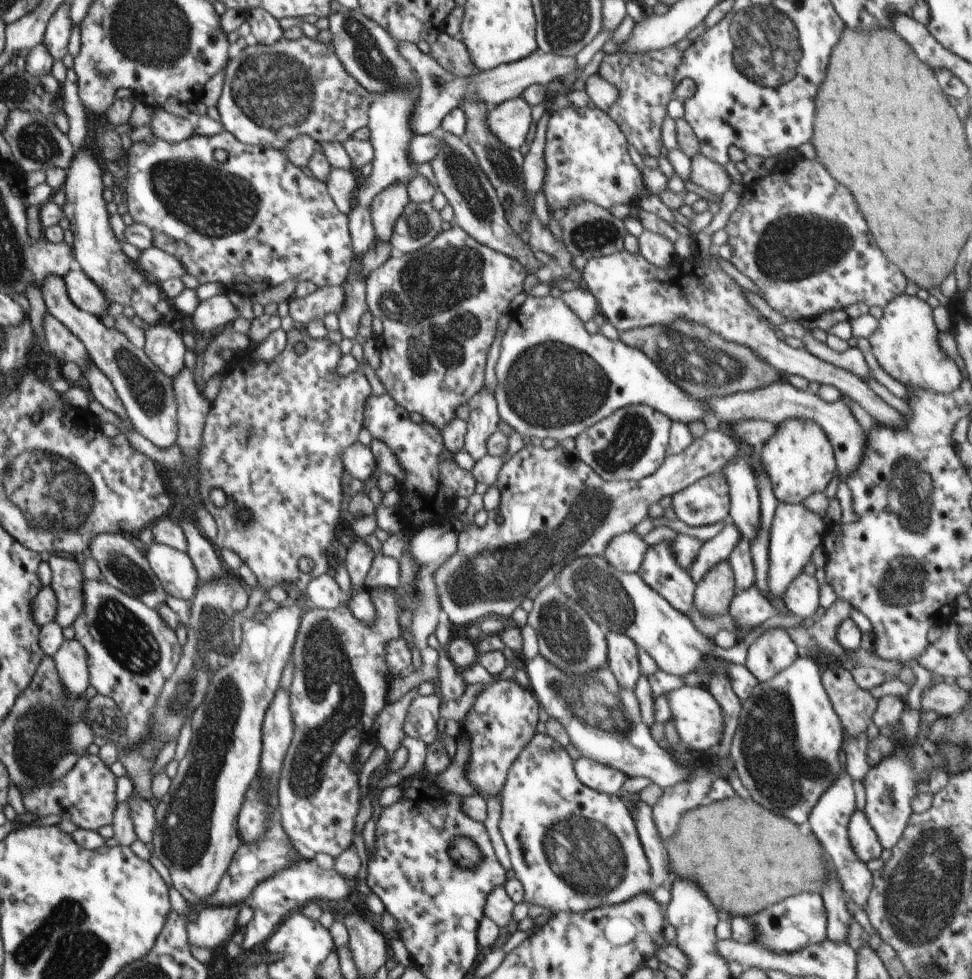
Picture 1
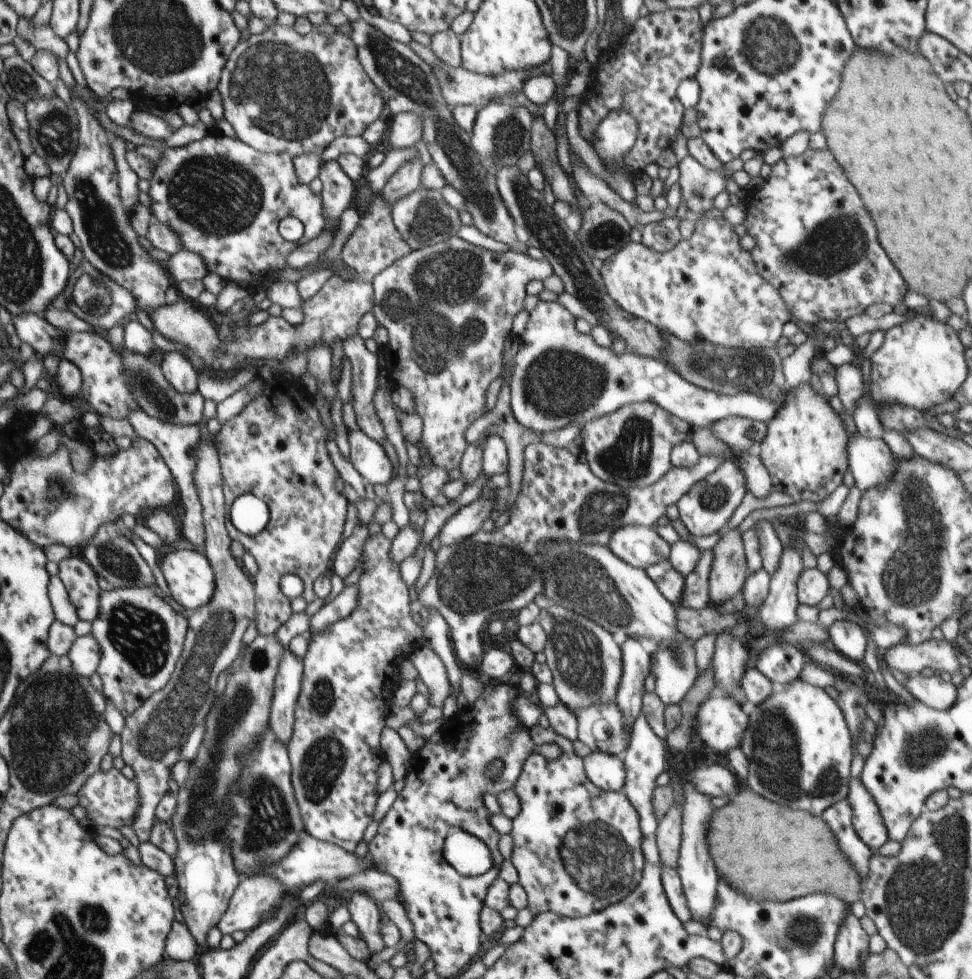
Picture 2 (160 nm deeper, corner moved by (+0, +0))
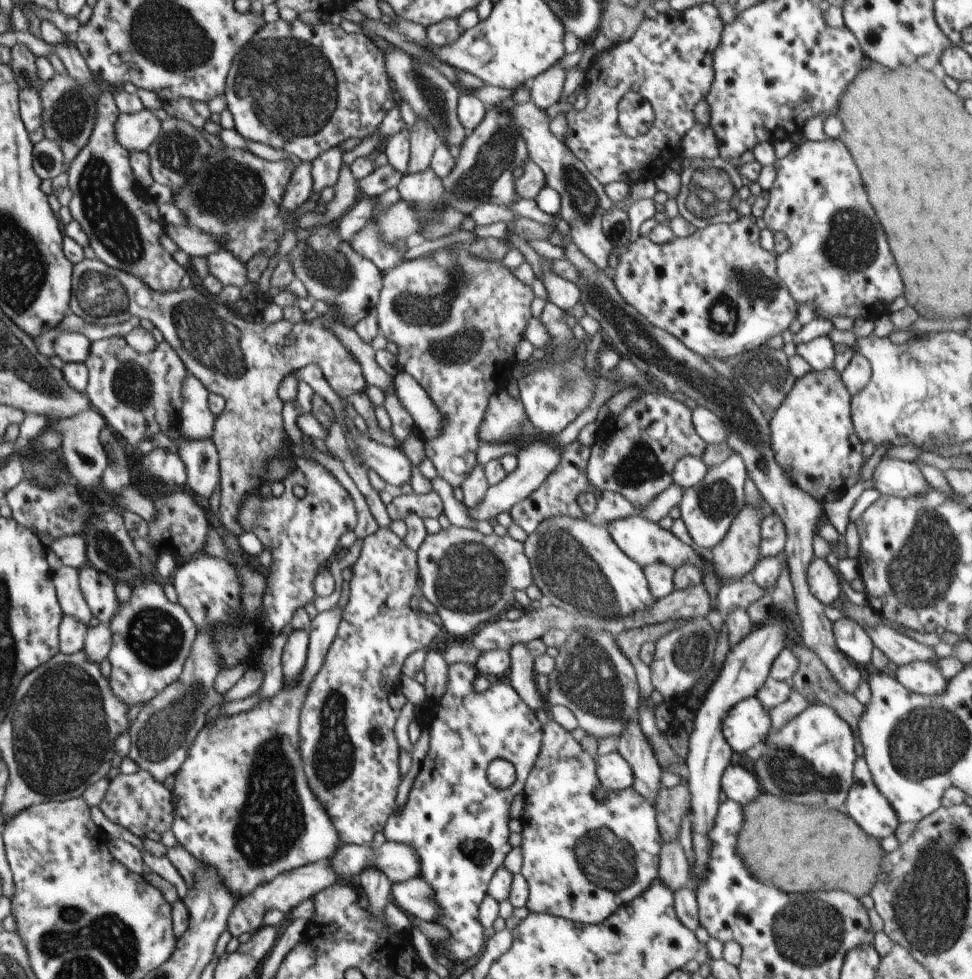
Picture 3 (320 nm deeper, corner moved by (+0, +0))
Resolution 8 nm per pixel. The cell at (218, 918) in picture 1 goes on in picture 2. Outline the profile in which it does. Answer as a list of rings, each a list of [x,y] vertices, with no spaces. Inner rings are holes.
[[[242,875],[228,910],[220,918],[218,928],[223,935],[242,931],[248,933],[260,924],[264,914],[273,912],[284,896],[282,884],[272,876]]]

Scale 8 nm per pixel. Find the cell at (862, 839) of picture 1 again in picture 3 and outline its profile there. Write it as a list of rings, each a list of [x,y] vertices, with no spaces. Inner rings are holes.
[[[860,755],[853,766],[853,783],[850,787],[845,808],[864,832],[882,840],[899,828],[898,815],[888,799],[873,783],[866,759]]]

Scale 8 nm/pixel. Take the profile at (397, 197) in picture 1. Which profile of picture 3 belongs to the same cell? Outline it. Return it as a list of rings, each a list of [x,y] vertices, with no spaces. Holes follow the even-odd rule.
[[[416,117],[410,127],[411,147],[408,173],[417,173],[430,167],[436,147],[442,142],[437,130],[422,117]]]

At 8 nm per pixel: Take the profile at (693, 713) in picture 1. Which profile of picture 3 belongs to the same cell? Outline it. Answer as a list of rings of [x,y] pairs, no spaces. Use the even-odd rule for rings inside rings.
[[[756,698],[741,700],[723,720],[723,733],[732,750],[744,754],[753,746],[761,746],[771,732],[770,715]]]

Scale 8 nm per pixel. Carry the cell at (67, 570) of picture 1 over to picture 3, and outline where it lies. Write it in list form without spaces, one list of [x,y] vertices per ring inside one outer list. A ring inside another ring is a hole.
[[[94,567],[79,569],[83,597],[91,613],[104,625],[110,624],[121,608],[112,579],[108,573],[102,574]]]

